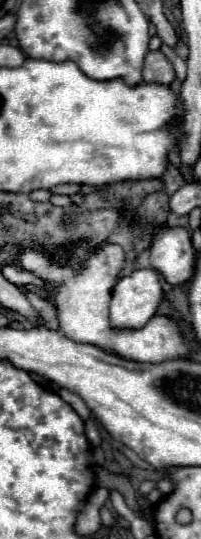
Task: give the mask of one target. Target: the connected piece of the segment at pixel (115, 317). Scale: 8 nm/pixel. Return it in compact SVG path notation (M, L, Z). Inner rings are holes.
M153 269L133 271L123 277L109 303L109 321L115 331L141 329L157 311L161 303L161 277Z

